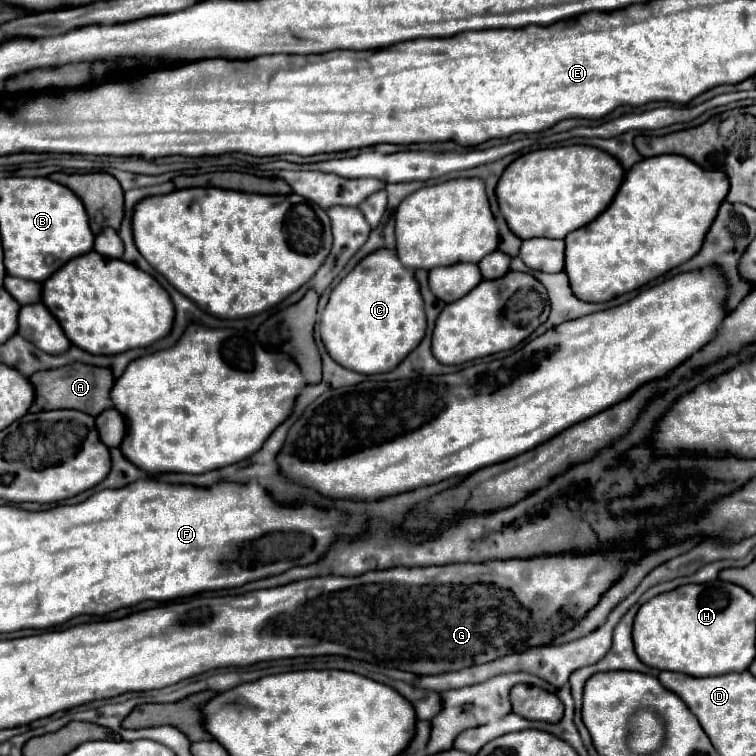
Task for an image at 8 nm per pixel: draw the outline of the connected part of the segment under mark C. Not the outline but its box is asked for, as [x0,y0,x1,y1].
[319,248,427,374]

